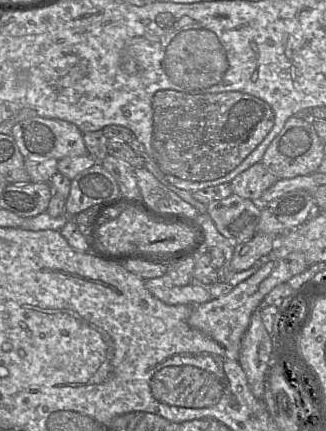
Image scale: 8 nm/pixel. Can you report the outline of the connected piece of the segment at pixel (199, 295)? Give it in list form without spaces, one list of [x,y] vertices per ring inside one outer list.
[[[157,277],[146,280],[145,287],[168,305],[200,305],[212,299],[208,287],[196,282],[186,286],[167,286],[162,277]]]

